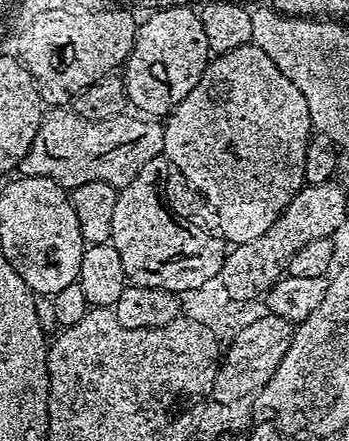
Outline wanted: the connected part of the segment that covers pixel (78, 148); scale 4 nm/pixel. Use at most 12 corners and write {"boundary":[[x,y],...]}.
{"boundary":[[51,108],[17,172],[120,190],[163,152],[163,122]]}

